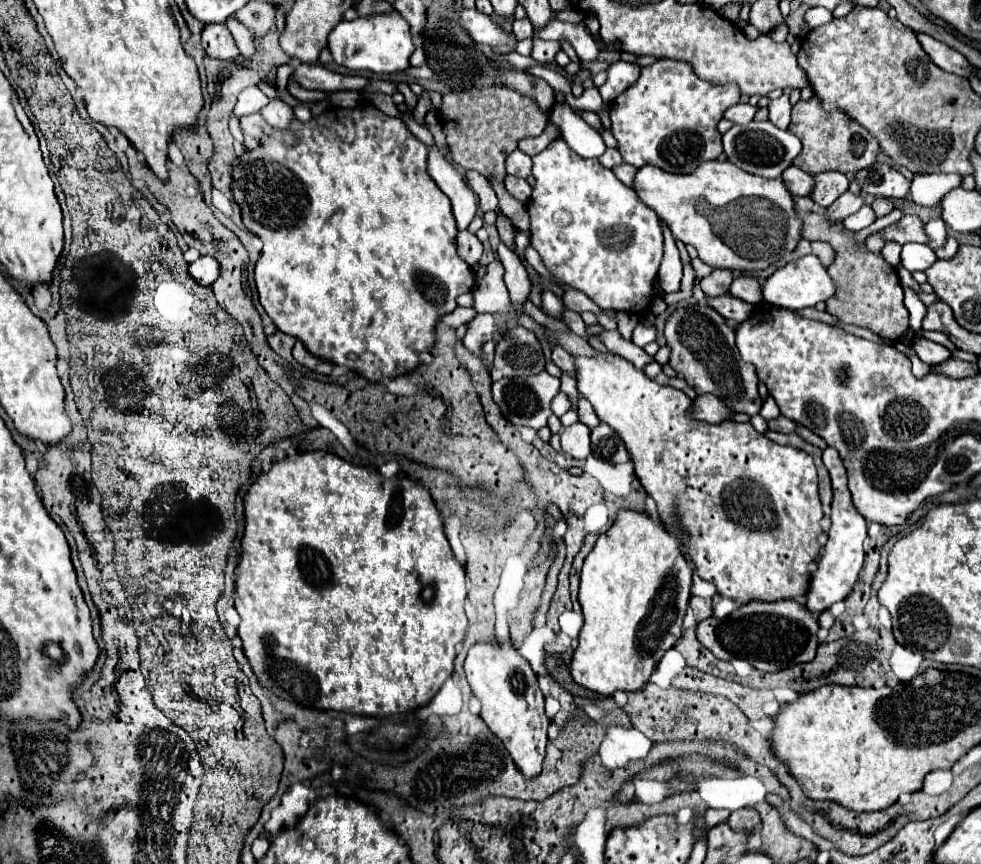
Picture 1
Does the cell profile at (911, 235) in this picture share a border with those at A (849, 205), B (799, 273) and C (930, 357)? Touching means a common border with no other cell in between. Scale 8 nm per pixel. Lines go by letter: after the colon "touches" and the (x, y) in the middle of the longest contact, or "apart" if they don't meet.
A: apart
B: apart
C: apart

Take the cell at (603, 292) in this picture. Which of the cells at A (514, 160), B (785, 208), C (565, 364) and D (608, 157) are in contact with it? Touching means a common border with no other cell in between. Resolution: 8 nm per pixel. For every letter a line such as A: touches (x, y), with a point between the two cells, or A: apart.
A: touches (531, 165)
B: touches (645, 204)
C: apart
D: touches (604, 165)

